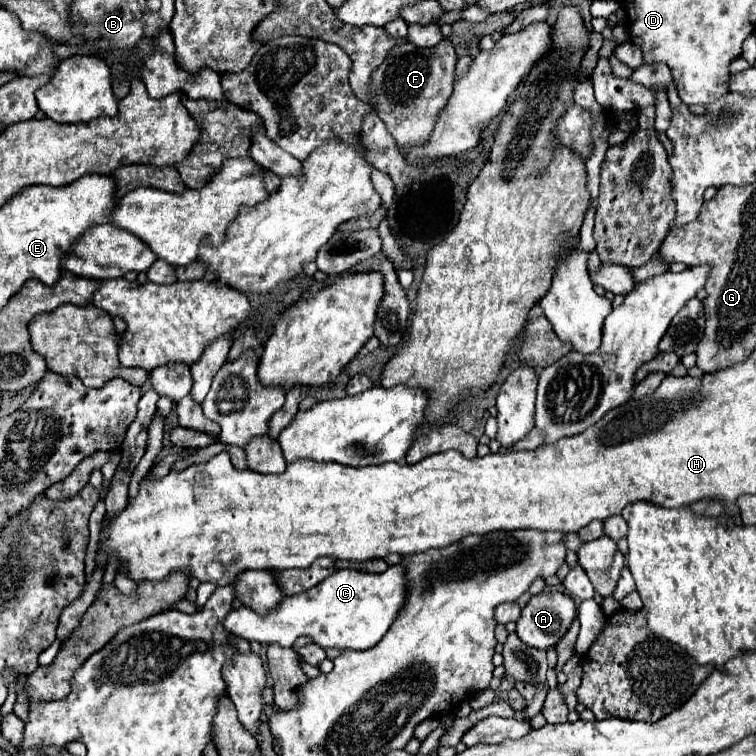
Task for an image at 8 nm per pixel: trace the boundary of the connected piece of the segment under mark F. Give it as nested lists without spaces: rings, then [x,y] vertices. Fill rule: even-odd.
[[[448,38],[434,48],[420,48],[418,54],[410,54],[410,46],[400,44],[392,48],[382,66],[372,74],[372,86],[376,90],[376,112],[384,120],[388,132],[404,152],[408,146],[428,140],[438,112],[444,108],[448,94],[452,94],[456,70],[456,52]]]

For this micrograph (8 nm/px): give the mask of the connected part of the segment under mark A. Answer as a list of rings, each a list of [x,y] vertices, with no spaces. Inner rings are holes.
[[[542,592],[522,608],[516,634],[526,646],[548,650],[568,632],[576,616],[574,598],[562,592]]]

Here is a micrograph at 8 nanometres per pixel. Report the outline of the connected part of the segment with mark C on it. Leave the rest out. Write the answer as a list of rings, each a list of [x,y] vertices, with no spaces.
[[[390,566],[382,574],[338,570],[306,592],[284,596],[282,602],[266,614],[258,614],[246,606],[240,606],[224,618],[222,626],[230,634],[249,642],[276,642],[284,648],[290,648],[296,638],[308,636],[322,648],[368,650],[380,642],[404,606],[404,588],[406,582],[400,566]]]

